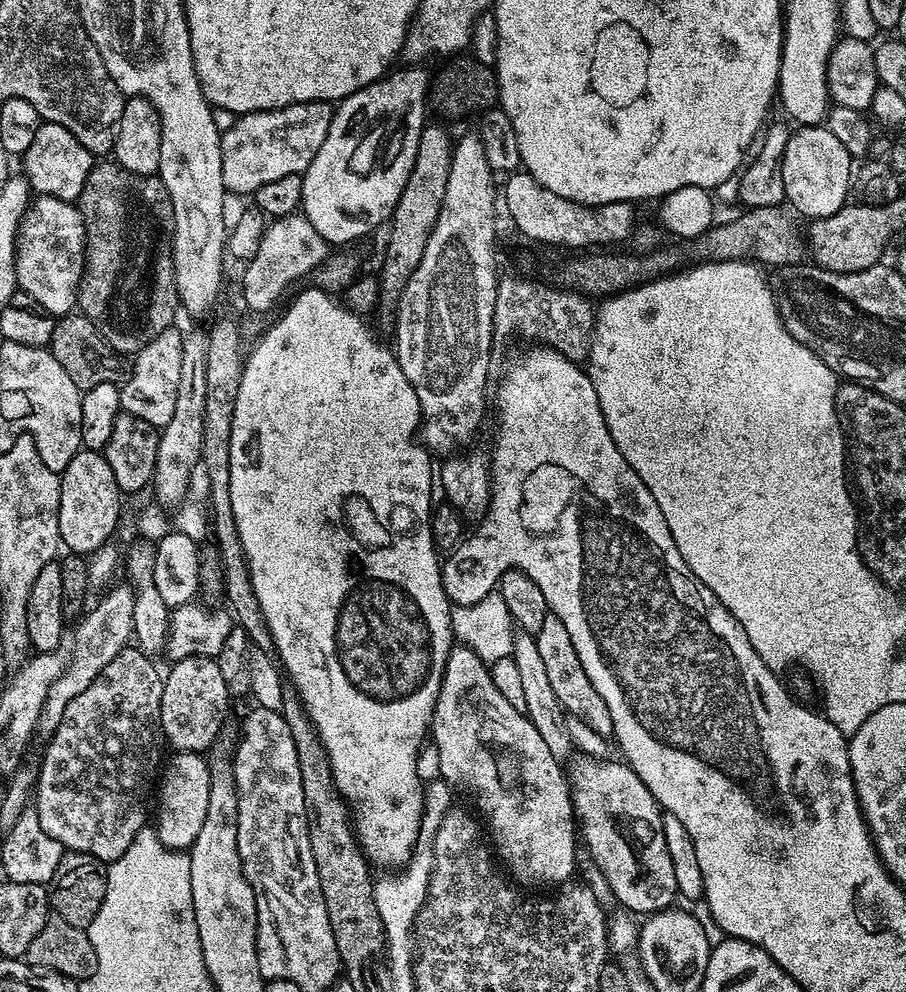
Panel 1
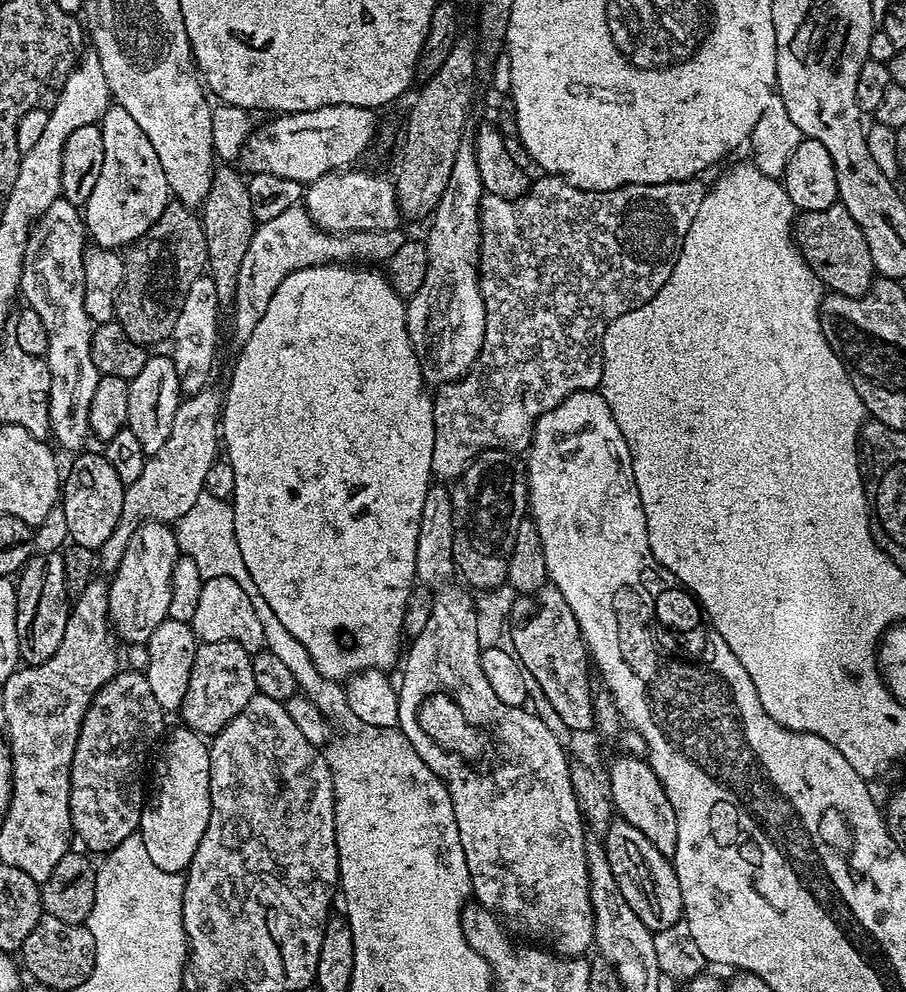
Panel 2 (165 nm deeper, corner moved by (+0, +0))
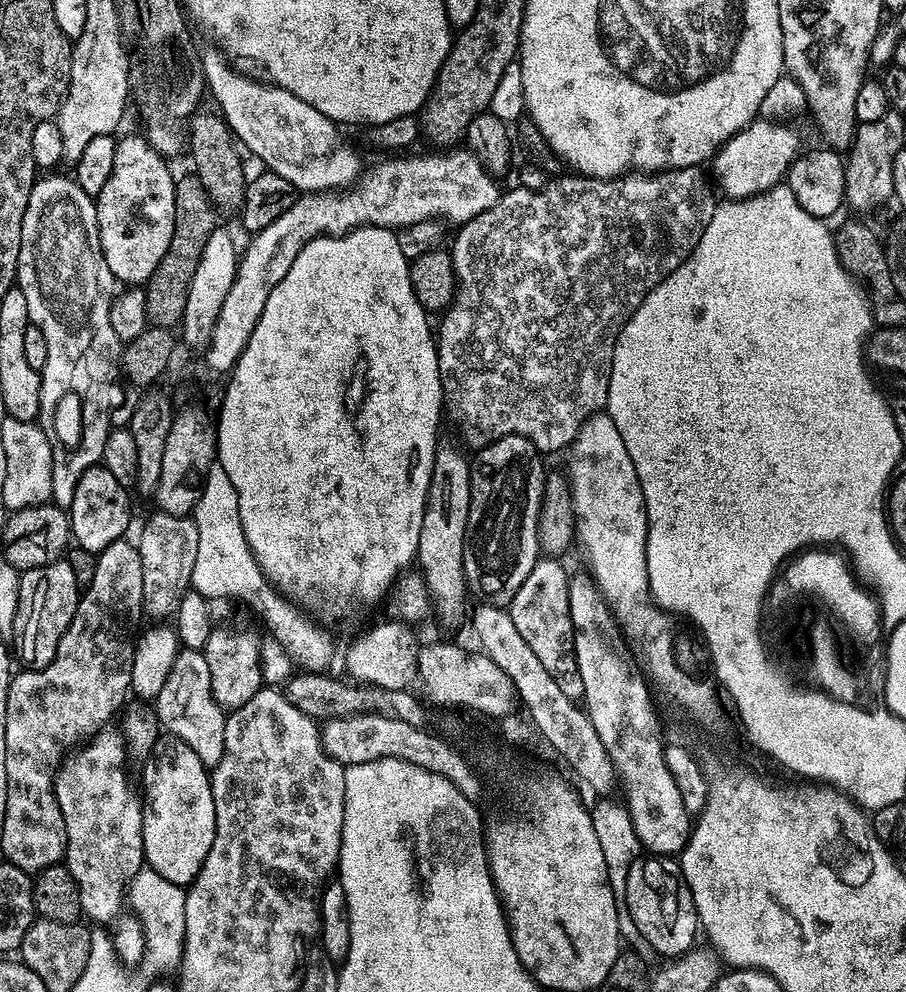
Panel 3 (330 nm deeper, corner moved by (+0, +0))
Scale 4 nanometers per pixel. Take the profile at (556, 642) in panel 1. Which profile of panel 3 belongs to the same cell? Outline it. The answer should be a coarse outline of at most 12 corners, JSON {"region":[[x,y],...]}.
{"region":[[537,559],[510,605],[515,629],[572,701],[584,694],[569,569]]}

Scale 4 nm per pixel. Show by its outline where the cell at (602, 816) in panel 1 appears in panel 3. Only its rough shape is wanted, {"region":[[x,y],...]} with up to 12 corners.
{"region":[[672,858],[636,859],[626,878],[635,926],[656,956],[698,936],[696,908]]}

